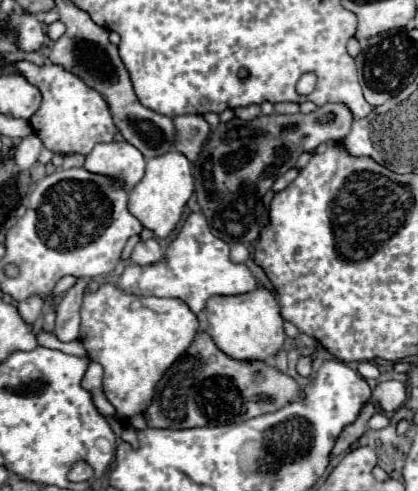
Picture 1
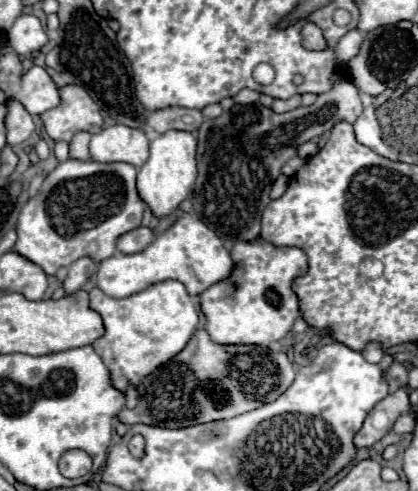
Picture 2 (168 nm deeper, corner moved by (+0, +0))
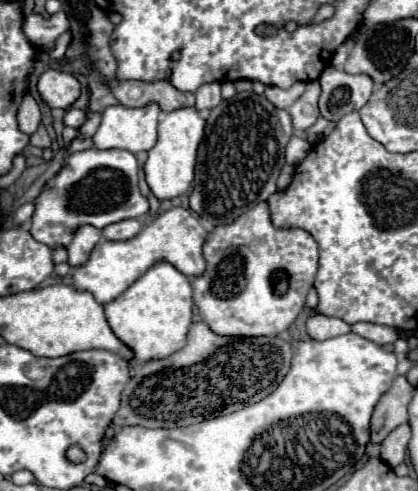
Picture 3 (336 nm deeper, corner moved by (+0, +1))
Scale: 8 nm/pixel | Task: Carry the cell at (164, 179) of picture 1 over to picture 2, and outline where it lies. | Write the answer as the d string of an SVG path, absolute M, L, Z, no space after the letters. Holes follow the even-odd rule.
M170 130L150 142L150 158L138 170L138 194L150 208L150 212L160 220L170 216L180 202L184 202L192 190L196 180L196 136L190 132Z

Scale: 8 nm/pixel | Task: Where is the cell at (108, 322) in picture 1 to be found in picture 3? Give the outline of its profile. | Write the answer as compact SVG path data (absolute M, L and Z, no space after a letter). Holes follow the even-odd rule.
M158 261L120 297L106 303L104 311L116 337L134 349L134 359L130 365L168 357L186 343L186 333L192 323L192 287L188 277L172 263Z

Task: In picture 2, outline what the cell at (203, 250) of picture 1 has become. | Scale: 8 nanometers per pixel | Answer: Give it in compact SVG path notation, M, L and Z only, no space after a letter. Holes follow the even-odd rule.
M184 214L178 224L170 226L158 236L144 252L132 256L112 256L98 266L98 288L112 298L126 298L156 282L178 280L184 284L190 296L200 296L208 286L222 282L232 274L232 256L224 248L222 240L198 218Z

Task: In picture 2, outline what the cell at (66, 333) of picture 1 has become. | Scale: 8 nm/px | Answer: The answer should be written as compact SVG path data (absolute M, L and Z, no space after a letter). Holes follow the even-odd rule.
M80 258L68 268L68 278L64 280L64 290L68 294L76 294L84 288L84 284L90 280L90 276L96 274L96 264L90 258Z

